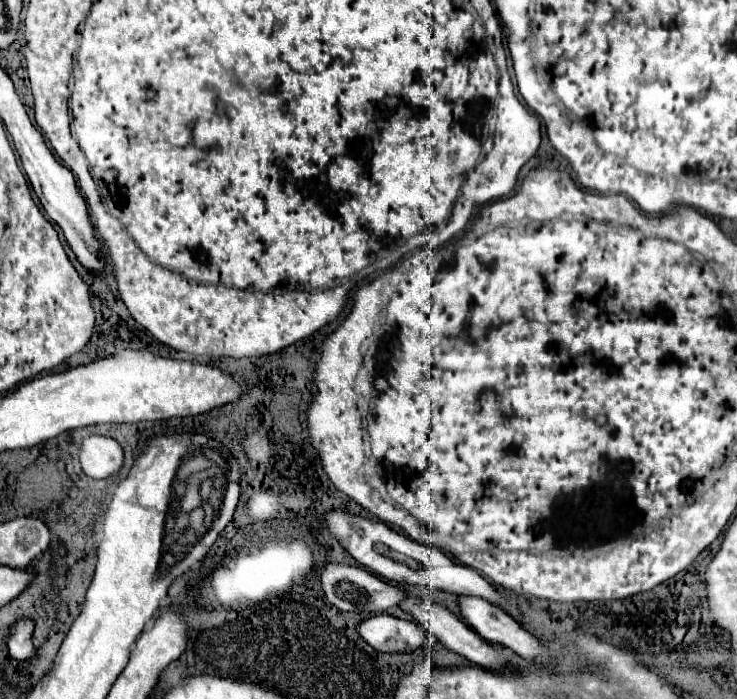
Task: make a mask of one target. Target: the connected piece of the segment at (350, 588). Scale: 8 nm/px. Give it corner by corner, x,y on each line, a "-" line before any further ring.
328,563
322,569
320,579
322,579
322,587
324,587
328,601
332,605
336,605
340,611
350,611
350,613
378,615
378,613
384,613
392,607
400,607
402,597
408,595
404,589
382,581
380,577
376,577
374,573
370,573
368,569
362,569
362,567
344,567
344,565

